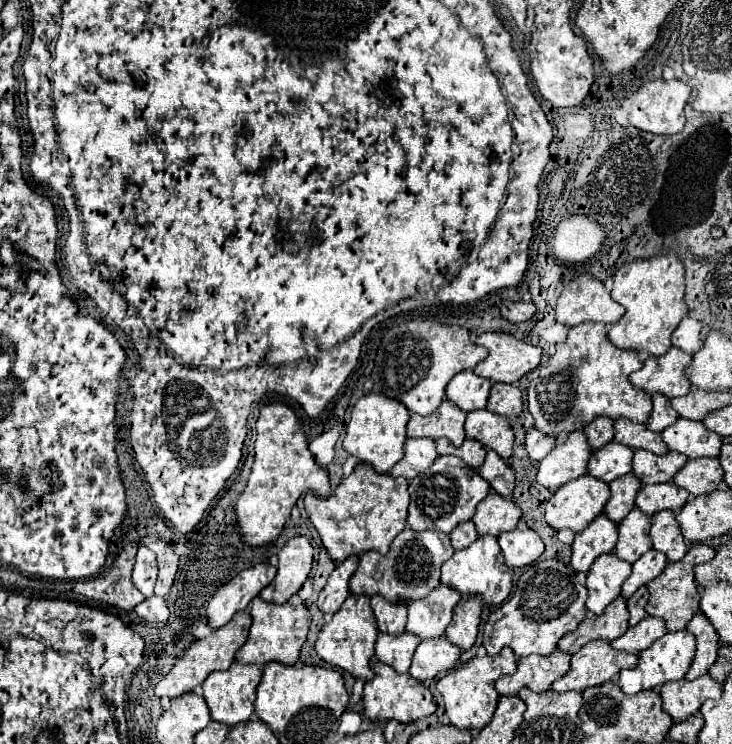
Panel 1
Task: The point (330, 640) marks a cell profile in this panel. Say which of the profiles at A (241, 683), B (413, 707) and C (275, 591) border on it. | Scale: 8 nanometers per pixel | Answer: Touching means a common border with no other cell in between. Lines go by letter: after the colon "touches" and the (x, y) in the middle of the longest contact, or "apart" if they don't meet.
A: apart
B: touches (371, 670)
C: apart

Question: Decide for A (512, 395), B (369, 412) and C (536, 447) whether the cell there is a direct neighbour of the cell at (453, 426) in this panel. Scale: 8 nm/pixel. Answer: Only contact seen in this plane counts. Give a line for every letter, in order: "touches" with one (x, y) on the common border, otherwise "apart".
A: apart
B: touches (406, 424)
C: apart

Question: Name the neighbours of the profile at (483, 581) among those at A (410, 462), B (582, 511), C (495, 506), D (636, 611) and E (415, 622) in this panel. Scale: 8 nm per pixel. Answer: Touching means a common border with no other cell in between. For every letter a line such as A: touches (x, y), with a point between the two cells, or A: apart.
A: apart
B: apart
C: touches (488, 534)
D: apart
E: touches (453, 587)

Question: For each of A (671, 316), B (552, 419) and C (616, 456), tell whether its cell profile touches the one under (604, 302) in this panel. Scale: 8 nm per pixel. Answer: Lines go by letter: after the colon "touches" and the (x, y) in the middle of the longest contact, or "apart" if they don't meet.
A: touches (619, 304)
B: touches (590, 320)
C: apart

